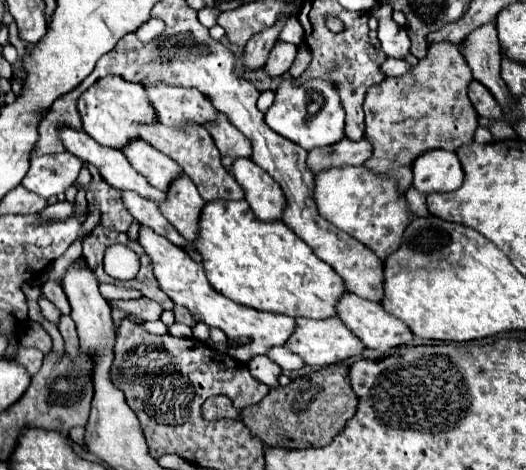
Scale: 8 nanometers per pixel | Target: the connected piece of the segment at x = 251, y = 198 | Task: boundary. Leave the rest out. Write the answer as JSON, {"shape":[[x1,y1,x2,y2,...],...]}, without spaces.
{"shape":[[236,159,232,165,232,175,242,185,246,201,260,221,282,219,282,211,286,207,284,191,264,169,250,159]]}

